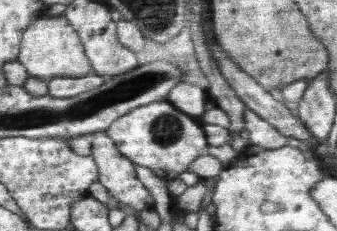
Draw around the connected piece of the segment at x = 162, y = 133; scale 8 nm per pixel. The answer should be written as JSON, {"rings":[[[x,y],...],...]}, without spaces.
{"rings":[[[156,101],[118,117],[106,130],[119,152],[133,163],[150,168],[158,178],[172,181],[196,158],[206,154],[207,138],[198,120],[176,108],[170,101]]]}

